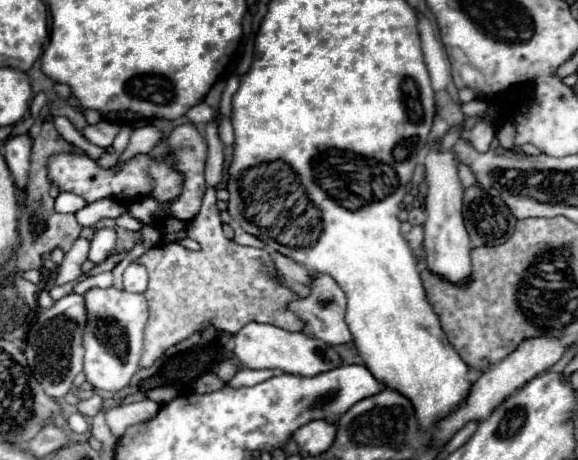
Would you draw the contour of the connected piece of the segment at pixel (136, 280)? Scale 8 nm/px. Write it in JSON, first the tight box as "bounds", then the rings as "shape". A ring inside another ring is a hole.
{"bounds":[123,263,147,293],"shape":[[[131,263],[123,273],[125,291],[129,293],[143,293],[147,289],[147,269],[143,265]]]}

